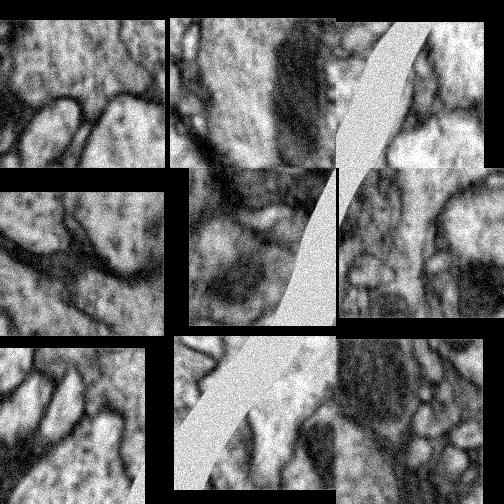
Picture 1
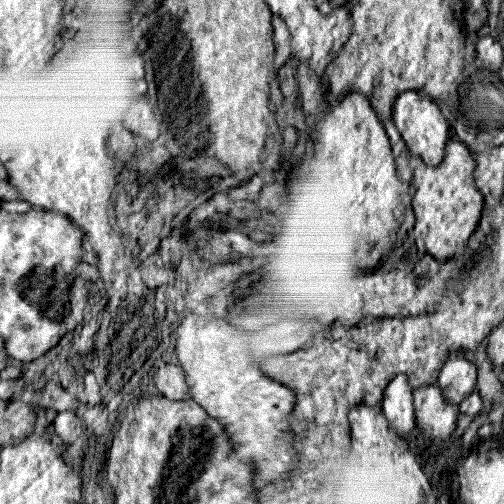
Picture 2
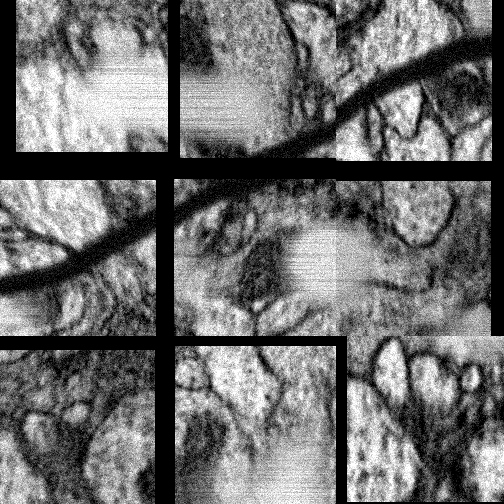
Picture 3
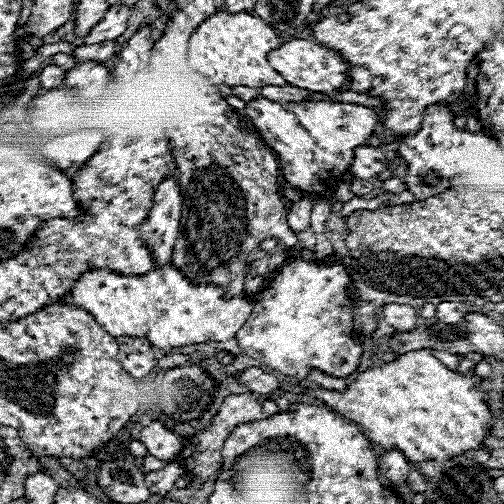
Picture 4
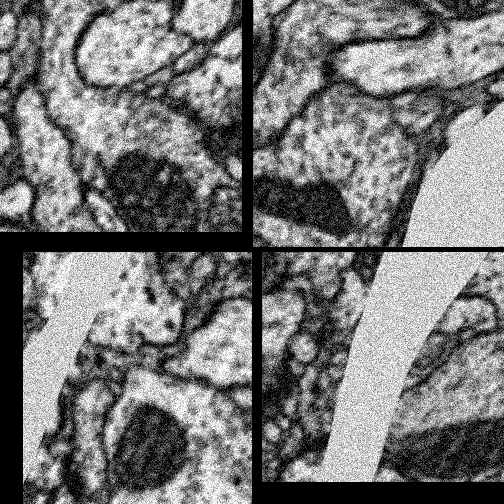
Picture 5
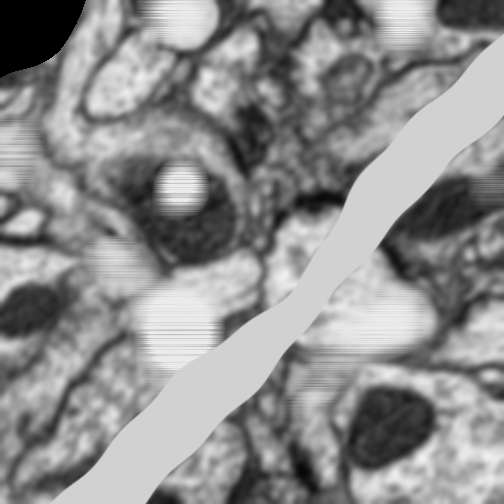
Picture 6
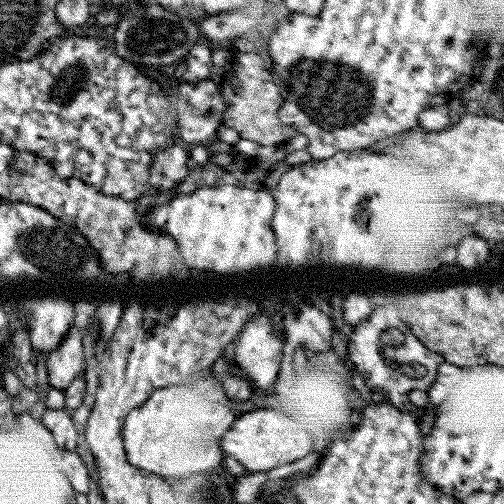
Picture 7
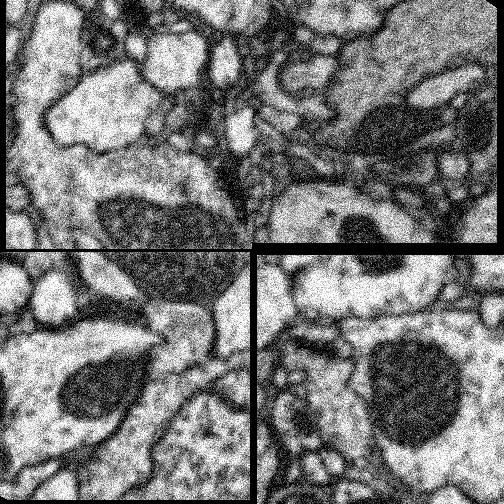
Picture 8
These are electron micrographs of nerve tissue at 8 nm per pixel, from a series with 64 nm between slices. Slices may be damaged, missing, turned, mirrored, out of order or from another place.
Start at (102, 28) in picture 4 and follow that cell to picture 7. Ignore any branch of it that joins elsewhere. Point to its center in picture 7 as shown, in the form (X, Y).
(64, 434)

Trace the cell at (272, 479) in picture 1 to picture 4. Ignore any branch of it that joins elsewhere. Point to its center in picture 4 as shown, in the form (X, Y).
(163, 310)

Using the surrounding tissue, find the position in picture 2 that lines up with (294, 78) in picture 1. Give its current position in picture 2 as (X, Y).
(175, 68)

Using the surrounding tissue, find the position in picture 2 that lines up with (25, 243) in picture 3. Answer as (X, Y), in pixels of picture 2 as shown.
(28, 215)

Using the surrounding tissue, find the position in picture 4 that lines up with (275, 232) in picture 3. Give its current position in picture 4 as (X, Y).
(246, 219)

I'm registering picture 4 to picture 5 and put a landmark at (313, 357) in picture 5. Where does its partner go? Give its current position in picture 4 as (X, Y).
(365, 173)

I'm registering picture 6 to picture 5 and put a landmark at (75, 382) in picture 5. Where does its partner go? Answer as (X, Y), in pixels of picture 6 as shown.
(299, 383)

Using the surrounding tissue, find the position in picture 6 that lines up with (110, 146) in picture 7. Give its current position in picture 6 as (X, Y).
(128, 397)

